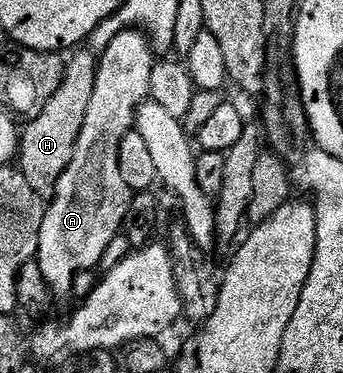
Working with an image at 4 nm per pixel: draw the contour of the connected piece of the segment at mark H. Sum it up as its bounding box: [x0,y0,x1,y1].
[17,50,97,198]

